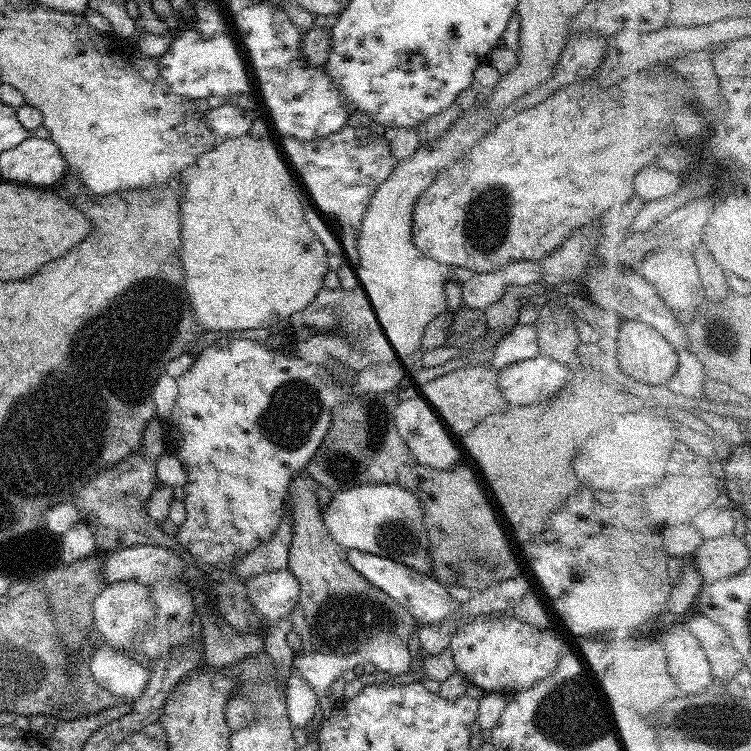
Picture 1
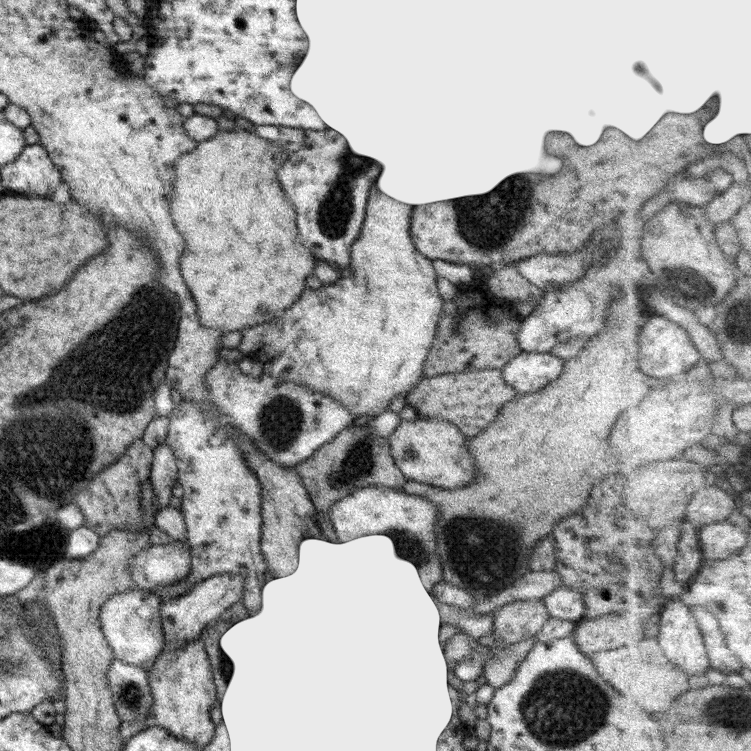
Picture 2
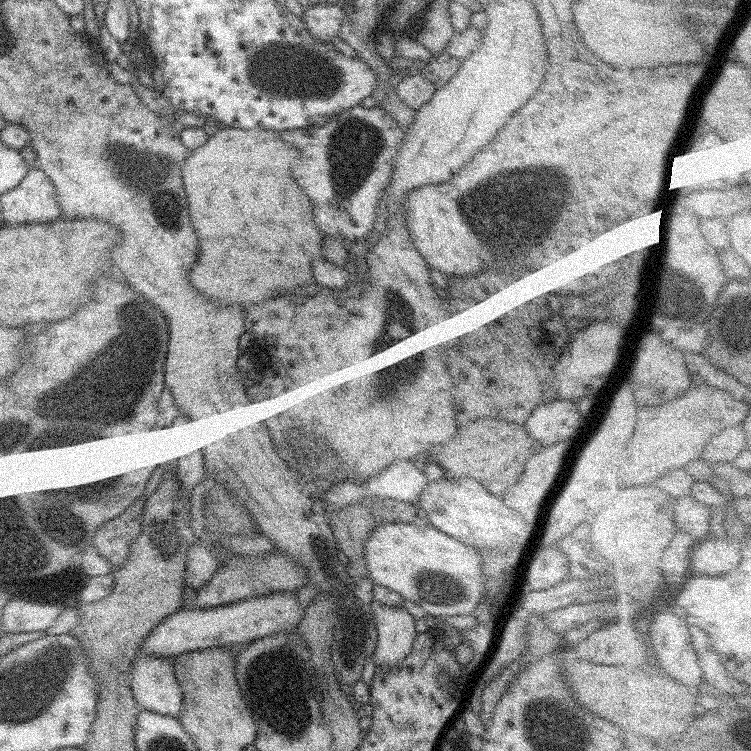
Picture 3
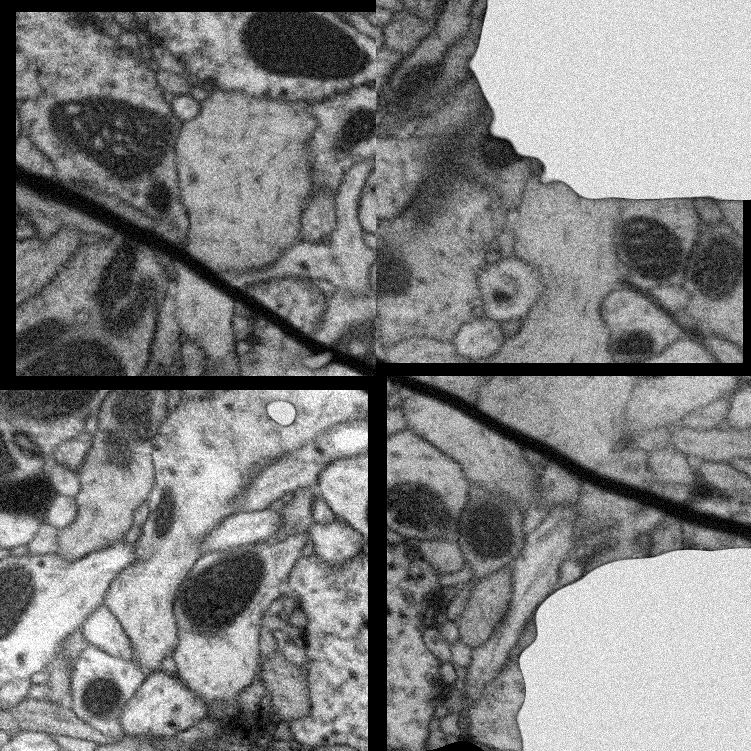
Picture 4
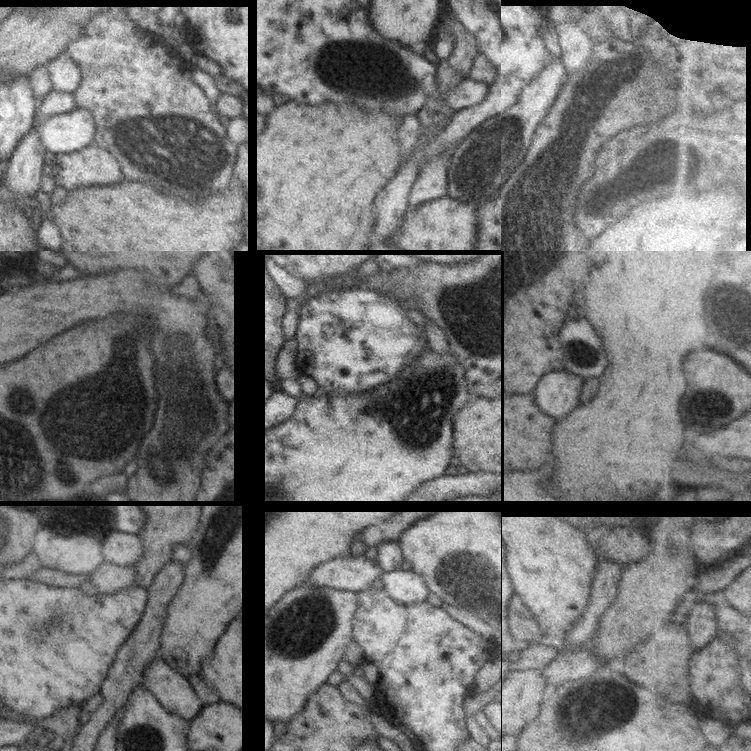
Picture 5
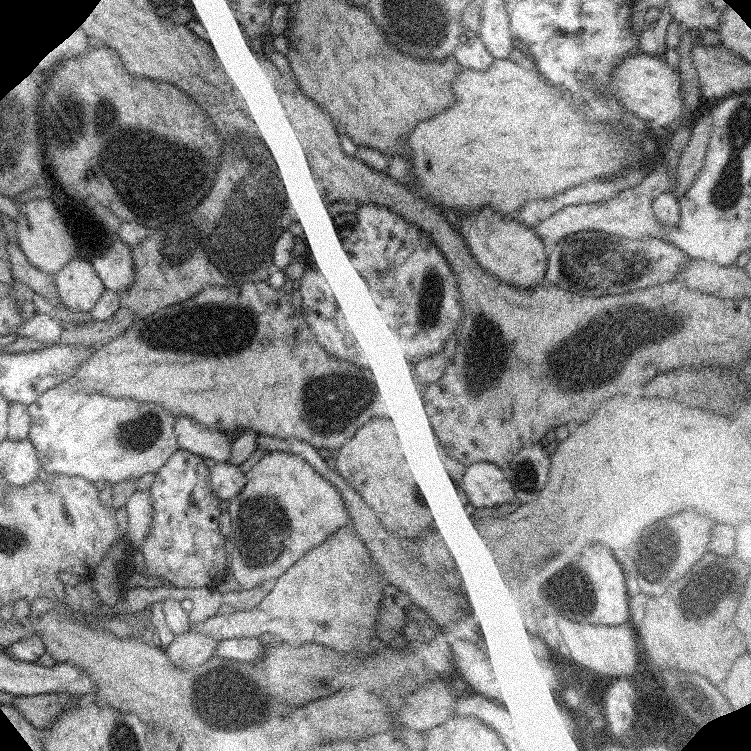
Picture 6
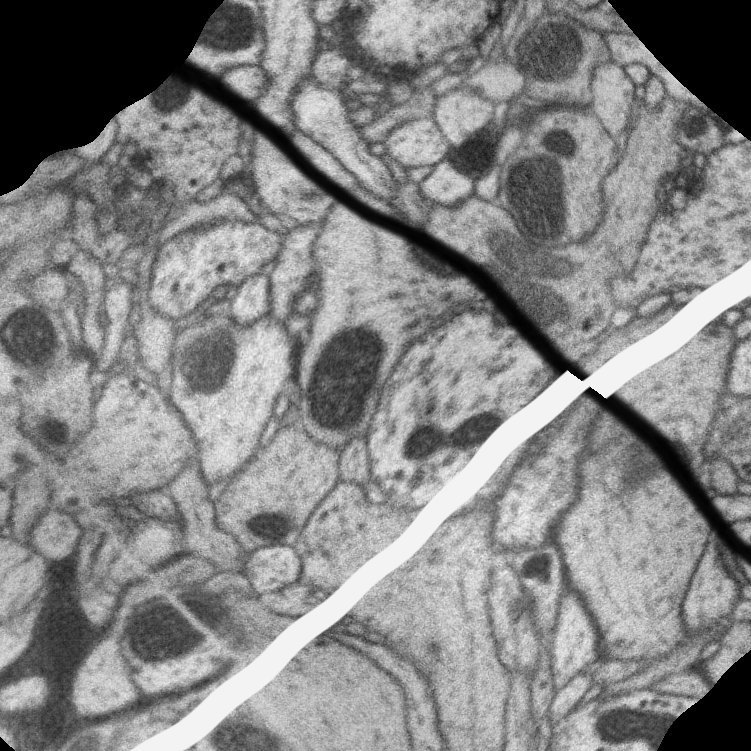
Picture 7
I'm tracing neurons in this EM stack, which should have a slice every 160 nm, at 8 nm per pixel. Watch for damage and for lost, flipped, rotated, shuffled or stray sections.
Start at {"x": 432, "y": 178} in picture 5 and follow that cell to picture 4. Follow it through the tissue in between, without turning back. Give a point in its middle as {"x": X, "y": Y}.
{"x": 346, "y": 262}

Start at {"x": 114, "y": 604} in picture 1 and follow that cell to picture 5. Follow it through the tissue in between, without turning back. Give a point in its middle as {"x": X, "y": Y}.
{"x": 175, "y": 693}

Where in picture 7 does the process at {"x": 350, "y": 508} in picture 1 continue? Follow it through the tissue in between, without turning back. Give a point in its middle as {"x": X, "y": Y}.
{"x": 223, "y": 390}

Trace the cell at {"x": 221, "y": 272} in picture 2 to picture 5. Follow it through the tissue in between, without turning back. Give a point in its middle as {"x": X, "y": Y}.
{"x": 319, "y": 168}

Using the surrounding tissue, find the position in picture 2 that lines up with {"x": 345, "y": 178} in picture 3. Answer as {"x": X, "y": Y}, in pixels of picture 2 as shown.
{"x": 344, "y": 177}

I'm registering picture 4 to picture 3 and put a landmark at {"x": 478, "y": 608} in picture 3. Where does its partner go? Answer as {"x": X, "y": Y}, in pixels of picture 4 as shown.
{"x": 445, "y": 528}

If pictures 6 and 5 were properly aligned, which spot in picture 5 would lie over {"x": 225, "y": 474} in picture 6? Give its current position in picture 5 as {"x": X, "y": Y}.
{"x": 403, "y": 570}

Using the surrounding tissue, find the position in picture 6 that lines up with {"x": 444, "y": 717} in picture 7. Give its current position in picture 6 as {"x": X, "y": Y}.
{"x": 649, "y": 355}

